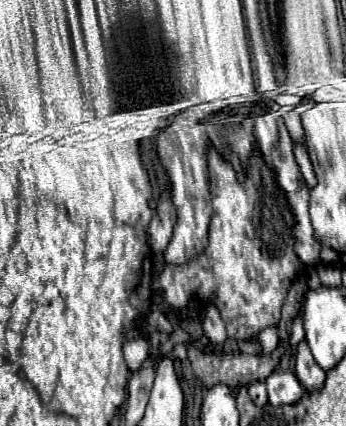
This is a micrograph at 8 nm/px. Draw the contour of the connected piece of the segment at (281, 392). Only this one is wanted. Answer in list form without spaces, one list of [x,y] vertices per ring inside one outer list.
[[[273,371],[265,379],[265,385],[271,405],[287,405],[303,395],[303,387],[291,371]]]

